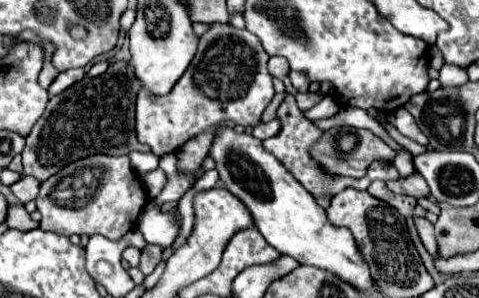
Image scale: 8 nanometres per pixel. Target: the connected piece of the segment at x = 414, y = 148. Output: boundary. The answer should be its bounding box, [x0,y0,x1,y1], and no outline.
[384,123,426,156]

